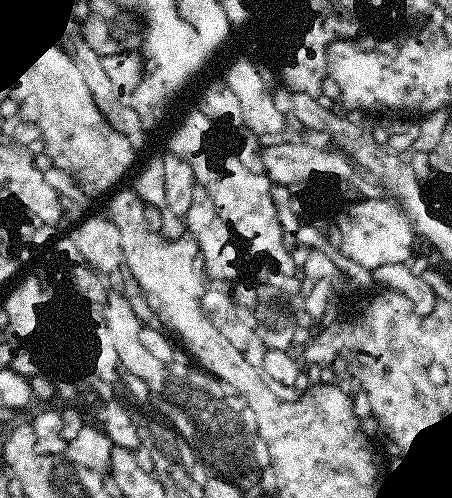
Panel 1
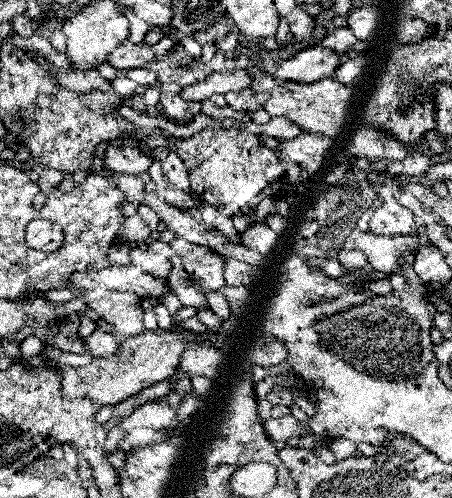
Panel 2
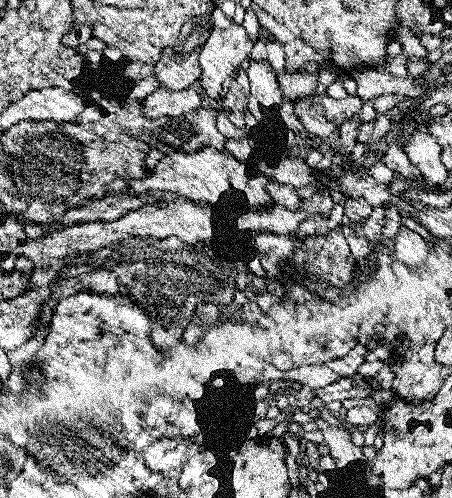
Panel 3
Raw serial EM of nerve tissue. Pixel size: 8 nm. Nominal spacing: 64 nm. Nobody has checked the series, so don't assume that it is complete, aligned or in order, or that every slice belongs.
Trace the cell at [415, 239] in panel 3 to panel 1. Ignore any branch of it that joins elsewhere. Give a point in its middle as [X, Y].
[281, 367]

